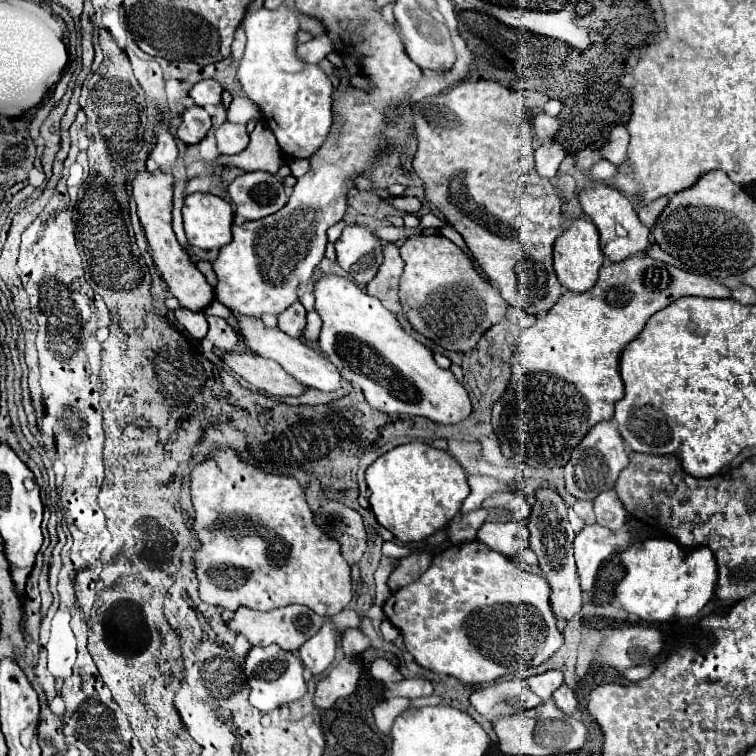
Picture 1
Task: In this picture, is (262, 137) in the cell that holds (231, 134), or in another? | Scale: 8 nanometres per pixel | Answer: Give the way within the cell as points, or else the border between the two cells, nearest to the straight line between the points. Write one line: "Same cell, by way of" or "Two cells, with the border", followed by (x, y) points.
Two cells, with the border (219, 155), (236, 155), (240, 154), (240, 152), (243, 152), (248, 147), (250, 141), (249, 133)

